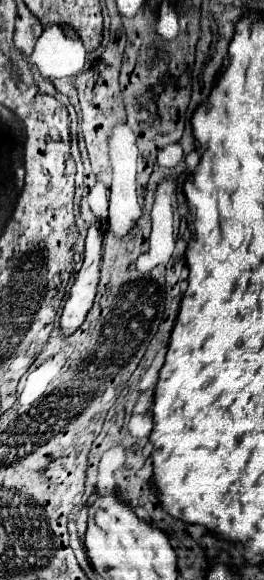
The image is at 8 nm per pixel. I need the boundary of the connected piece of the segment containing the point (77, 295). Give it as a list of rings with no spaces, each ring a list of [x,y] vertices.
[[[96,223],[88,231],[84,263],[76,275],[76,281],[70,289],[70,297],[60,317],[60,333],[64,337],[72,335],[84,323],[88,311],[92,309],[100,281],[100,259],[102,259],[102,231]]]

